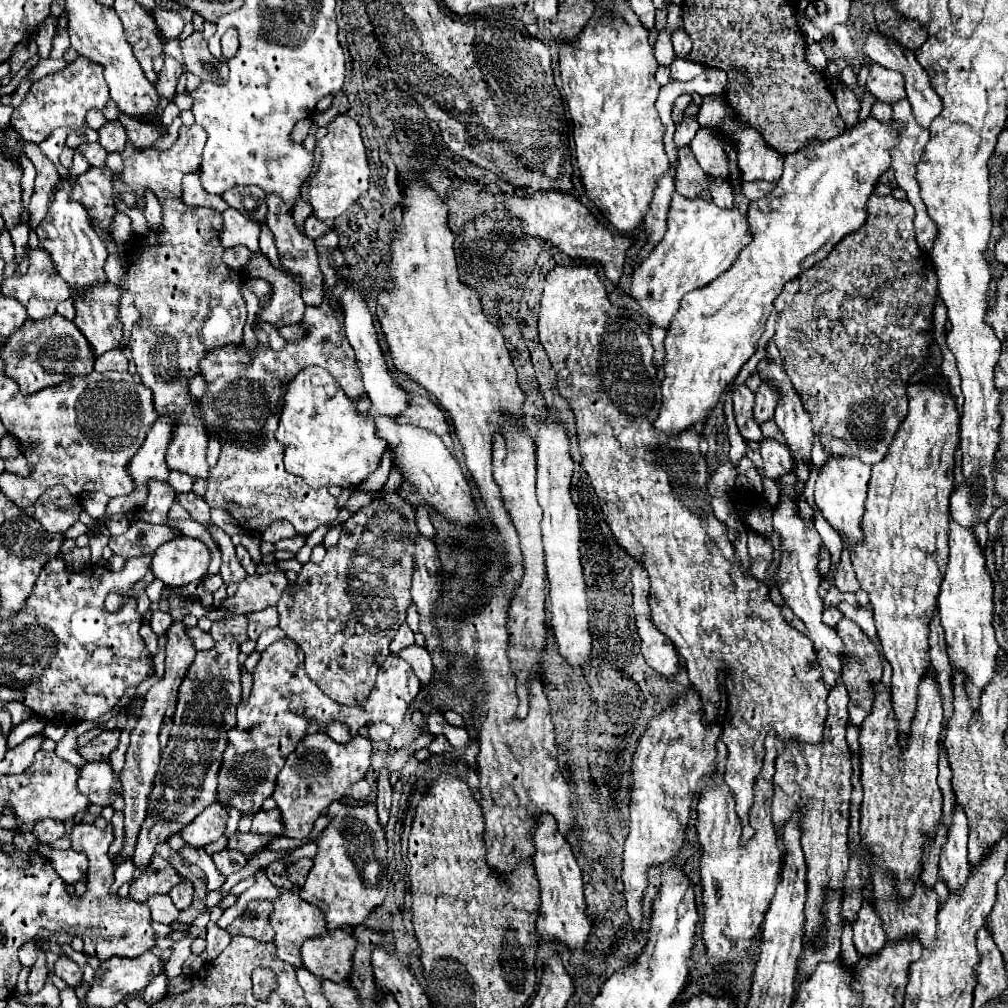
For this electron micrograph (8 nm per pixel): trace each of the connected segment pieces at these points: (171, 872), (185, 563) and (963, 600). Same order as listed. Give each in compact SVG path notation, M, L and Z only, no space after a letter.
M155 855L149 869L145 869L145 873L137 873L133 879L129 897L135 901L147 901L147 897L153 893L169 893L175 883L179 883L179 873L169 861Z
M177 537L153 553L151 571L167 587L181 587L199 581L209 567L209 549L193 537Z
M951 519L951 531L949 531L949 565L947 565L947 573L939 593L939 613L941 613L941 625L945 629L947 653L949 653L951 665L953 669L961 669L967 675L969 699L971 699L971 705L977 707L981 689L993 677L995 657L999 651L999 645L995 641L995 629L991 623L993 621L993 585L991 585L989 571L985 567L985 557L983 557L977 535L971 529L957 525L957 521L953 519Z

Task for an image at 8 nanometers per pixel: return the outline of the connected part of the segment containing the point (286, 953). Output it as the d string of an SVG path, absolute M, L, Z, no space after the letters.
M293 885L291 889L283 889L283 887L277 887L277 889L279 889L279 897L273 899L273 913L269 917L269 925L275 931L273 945L277 949L277 957L281 957L291 965L301 965L299 947L305 939L325 933L325 917L321 917L321 909L313 909L313 905L309 905L307 901L301 901L297 885Z

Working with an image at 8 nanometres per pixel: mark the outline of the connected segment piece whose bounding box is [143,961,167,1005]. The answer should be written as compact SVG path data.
M163 961L163 963L161 963L161 973L159 973L159 977L157 977L157 979L153 979L153 981L151 981L151 985L143 991L143 999L145 999L145 1003L147 1003L147 1005L153 1005L153 1003L157 1003L157 1001L161 1001L161 999L165 997L165 989L167 989L165 963L167 963L167 961Z

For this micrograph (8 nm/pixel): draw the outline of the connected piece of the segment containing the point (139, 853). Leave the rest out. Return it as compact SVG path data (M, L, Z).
M239 615L229 621L215 621L211 627L215 639L213 649L199 651L195 655L185 681L179 687L179 701L173 717L173 731L163 751L159 773L149 795L147 819L141 827L133 861L145 869L153 857L155 845L167 841L173 833L179 833L191 823L203 809L215 803L217 777L221 769L221 757L225 753L225 737L233 729L237 705L241 703L241 673L239 673L239 645L247 641L247 617Z

